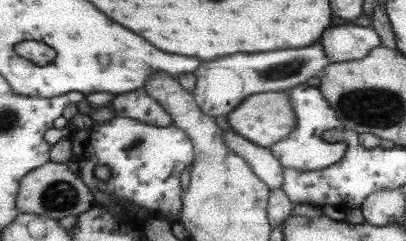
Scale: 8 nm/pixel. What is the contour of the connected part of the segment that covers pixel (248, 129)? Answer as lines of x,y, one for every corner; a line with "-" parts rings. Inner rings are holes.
285,92
255,93
247,97
231,114
227,115
229,125
235,133
261,147
273,147
295,129
296,111
292,99

